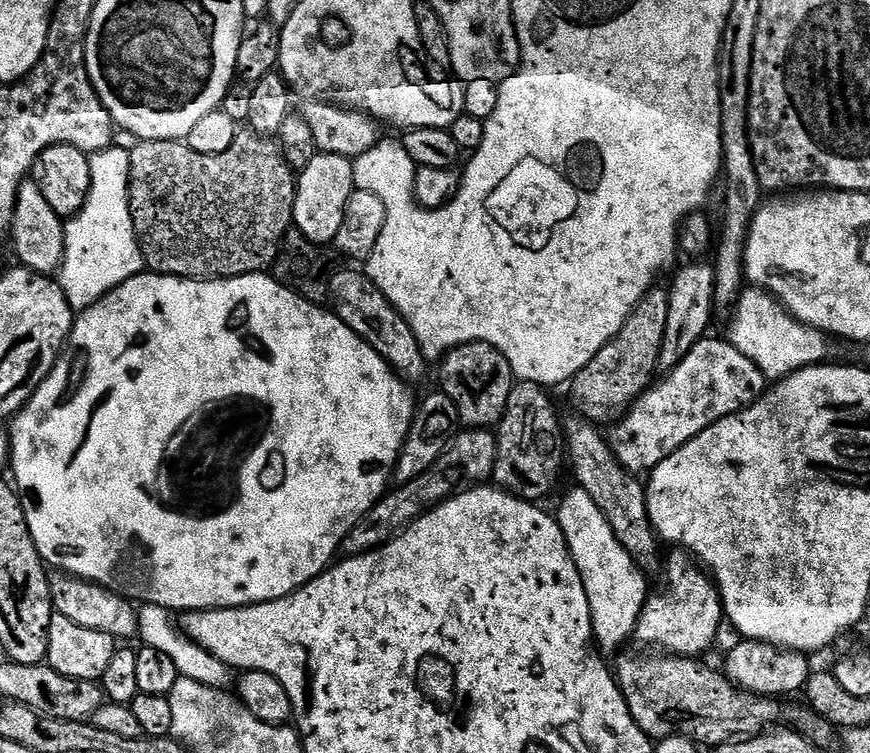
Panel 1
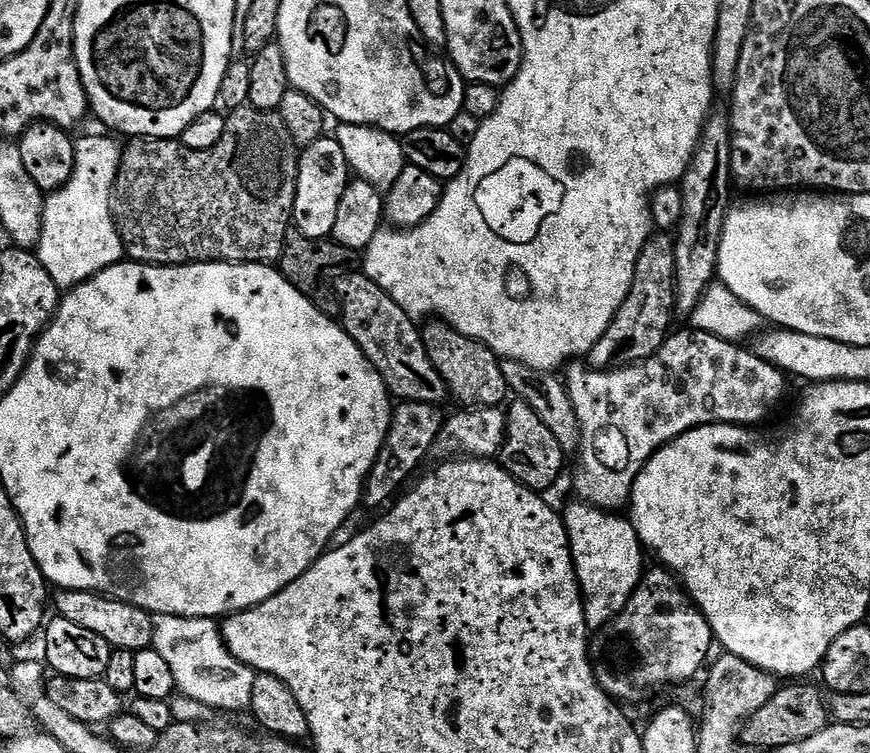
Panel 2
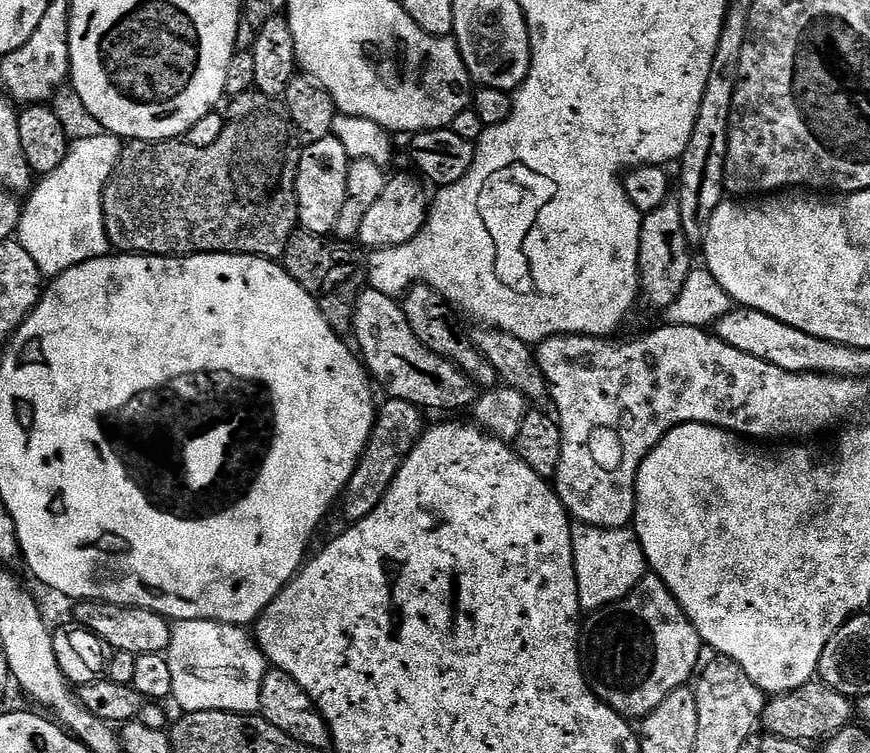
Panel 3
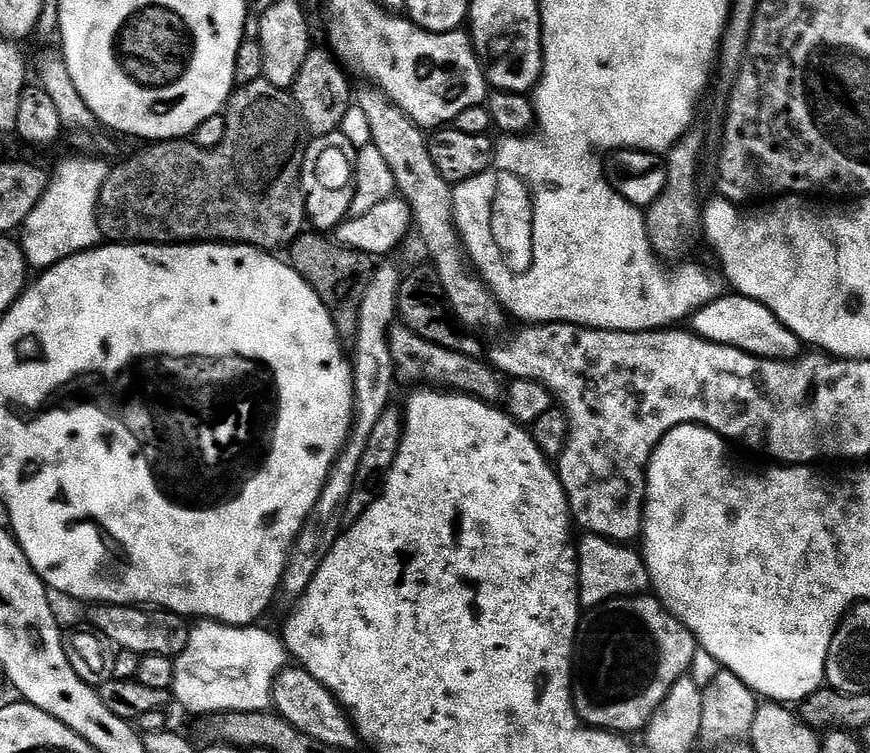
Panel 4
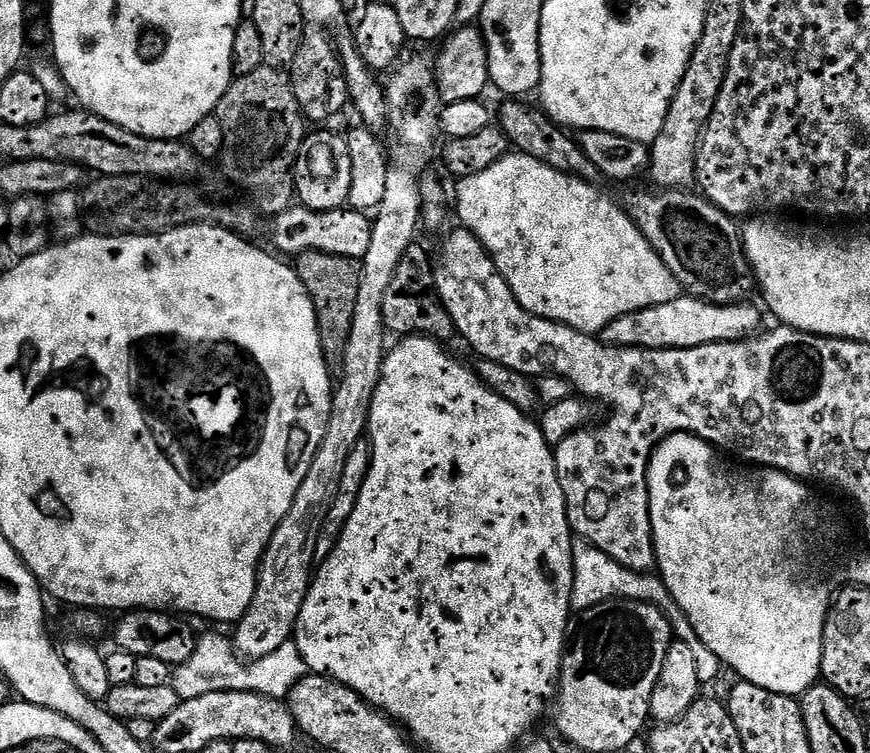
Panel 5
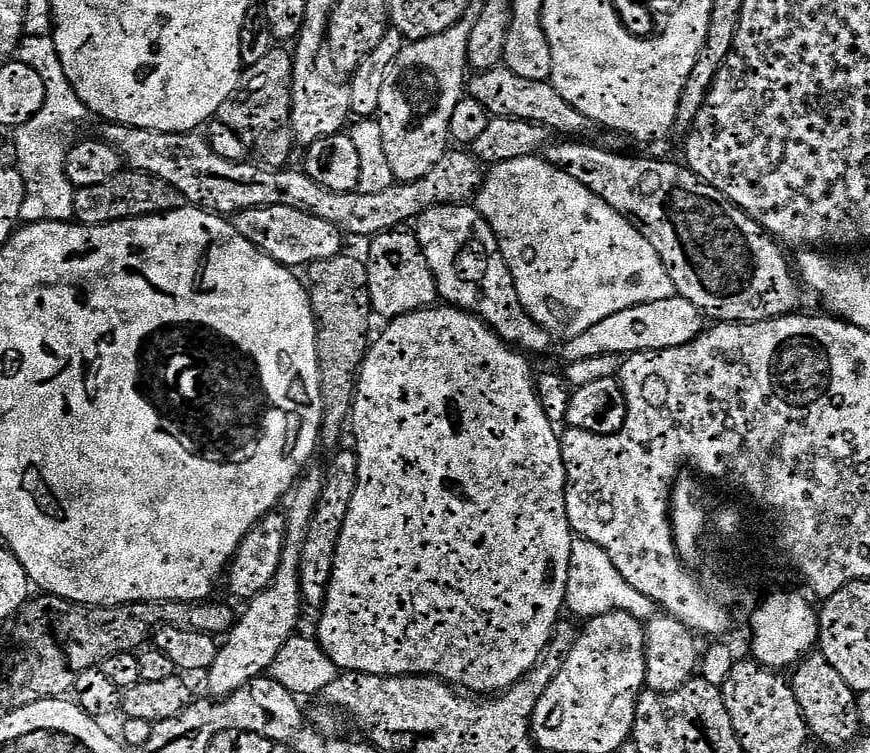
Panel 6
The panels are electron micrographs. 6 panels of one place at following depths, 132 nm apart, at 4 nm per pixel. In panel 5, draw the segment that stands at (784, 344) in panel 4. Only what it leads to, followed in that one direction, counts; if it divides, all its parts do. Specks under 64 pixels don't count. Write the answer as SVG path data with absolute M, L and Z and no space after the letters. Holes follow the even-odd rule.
M682 294L676 300L614 318L614 322L604 327L602 339L615 348L693 348L741 340L751 337L760 324L759 310L748 303L752 302L712 304L691 294Z

